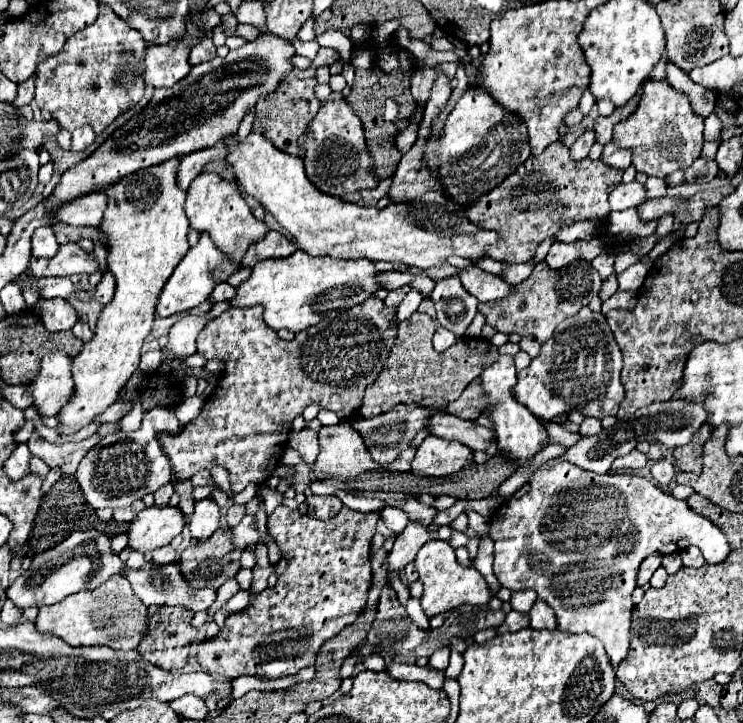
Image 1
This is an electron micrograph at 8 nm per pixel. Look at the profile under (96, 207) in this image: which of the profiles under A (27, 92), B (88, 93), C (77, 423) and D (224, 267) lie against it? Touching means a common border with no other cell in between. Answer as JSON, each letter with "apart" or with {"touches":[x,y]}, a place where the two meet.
{"A":"apart","B":"apart","C":{"touches":[106,206]},"D":"apart"}

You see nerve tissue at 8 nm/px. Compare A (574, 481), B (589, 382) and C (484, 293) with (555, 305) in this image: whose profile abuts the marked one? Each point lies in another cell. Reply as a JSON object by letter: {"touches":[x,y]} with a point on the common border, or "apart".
{"A":"apart","B":{"touches":[549,337]},"C":{"touches":[499,299]}}

